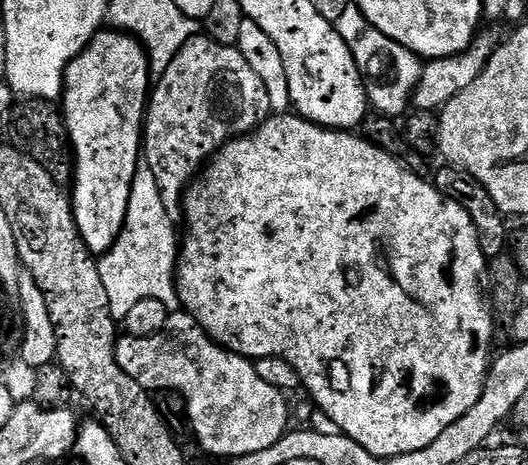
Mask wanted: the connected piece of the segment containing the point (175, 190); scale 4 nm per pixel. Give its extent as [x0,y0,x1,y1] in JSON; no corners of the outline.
[143,33,270,197]

